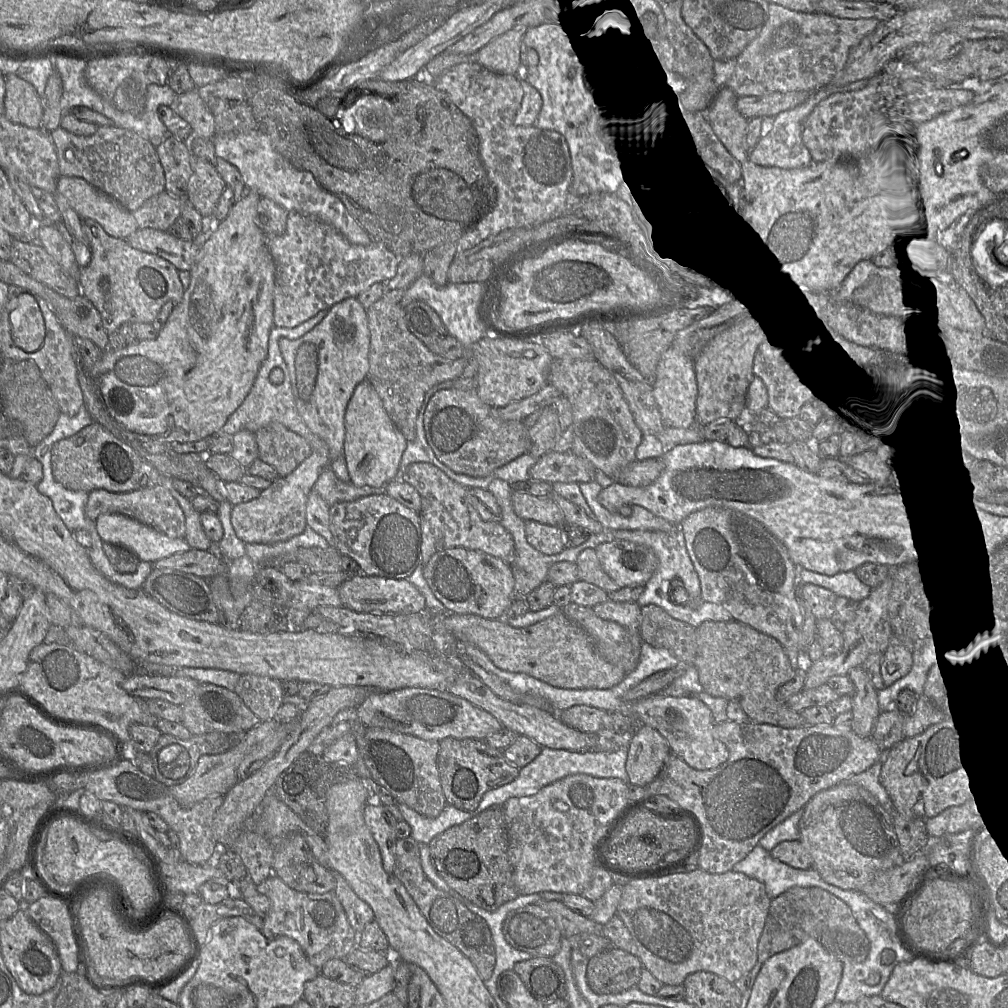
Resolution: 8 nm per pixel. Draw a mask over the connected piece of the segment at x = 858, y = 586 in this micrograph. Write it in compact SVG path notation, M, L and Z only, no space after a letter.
M800 567L800 578L802 584L818 585L839 597L846 597L857 602L866 599L872 591L872 588L858 578L855 571L840 572L828 576Z

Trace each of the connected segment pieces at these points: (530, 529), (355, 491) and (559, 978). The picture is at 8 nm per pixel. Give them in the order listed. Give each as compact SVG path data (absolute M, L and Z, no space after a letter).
M526 521L525 530L528 543L543 554L558 554L566 548L563 527Z
M326 467L313 486L322 499L331 507L336 503L354 501L364 496L385 494L385 486L356 486L352 482L341 481L334 472Z
M532 957L517 962L513 970L540 1003L547 1005L555 1000L566 999L565 974L552 957Z

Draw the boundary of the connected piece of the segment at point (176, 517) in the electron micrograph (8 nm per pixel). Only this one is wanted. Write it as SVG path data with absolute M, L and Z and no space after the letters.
M156 485L130 492L110 492L104 489L93 490L89 492L85 514L89 519L96 521L101 513L123 514L152 527L170 538L185 538L185 514L170 490L163 485Z

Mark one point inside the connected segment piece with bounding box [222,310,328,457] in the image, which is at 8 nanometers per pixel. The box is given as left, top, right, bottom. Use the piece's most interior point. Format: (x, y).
(266, 403)

